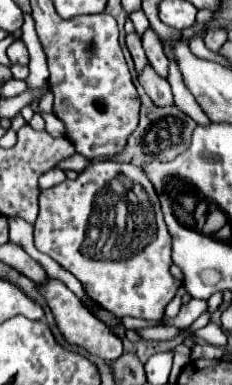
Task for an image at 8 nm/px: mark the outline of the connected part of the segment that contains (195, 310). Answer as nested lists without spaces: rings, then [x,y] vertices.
[[[191,298],[189,304],[183,304],[181,306],[181,312],[177,314],[177,318],[171,320],[171,324],[175,328],[189,328],[203,312],[207,310],[207,302],[205,300],[197,300],[197,298]]]

